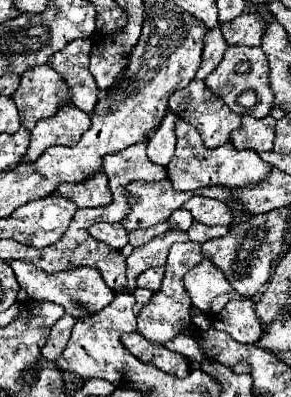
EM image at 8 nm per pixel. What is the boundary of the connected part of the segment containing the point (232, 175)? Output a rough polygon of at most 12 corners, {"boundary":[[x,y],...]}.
{"boundary":[[175,121],[167,173],[177,191],[263,181],[271,167],[231,143],[205,147]]}

